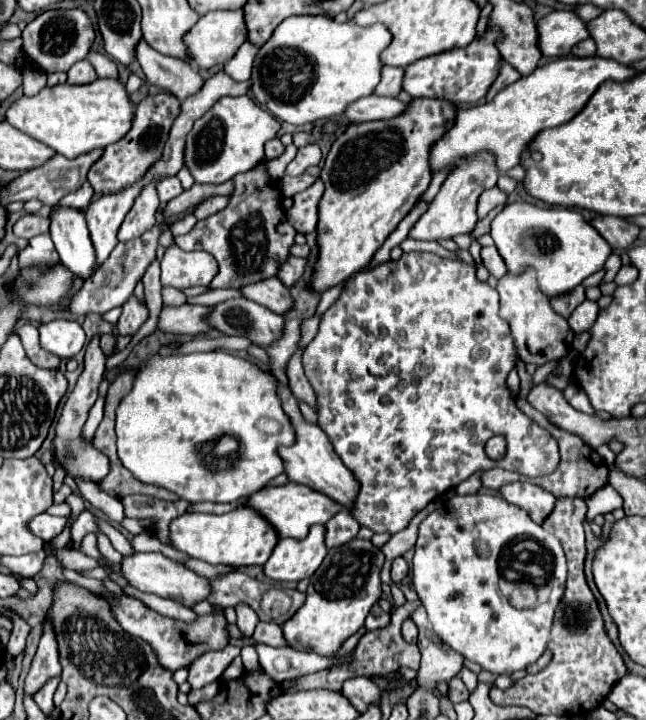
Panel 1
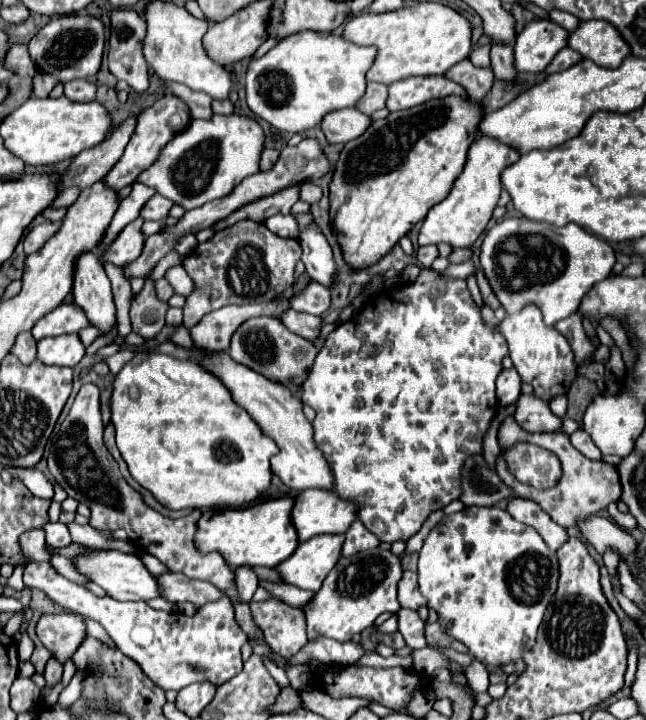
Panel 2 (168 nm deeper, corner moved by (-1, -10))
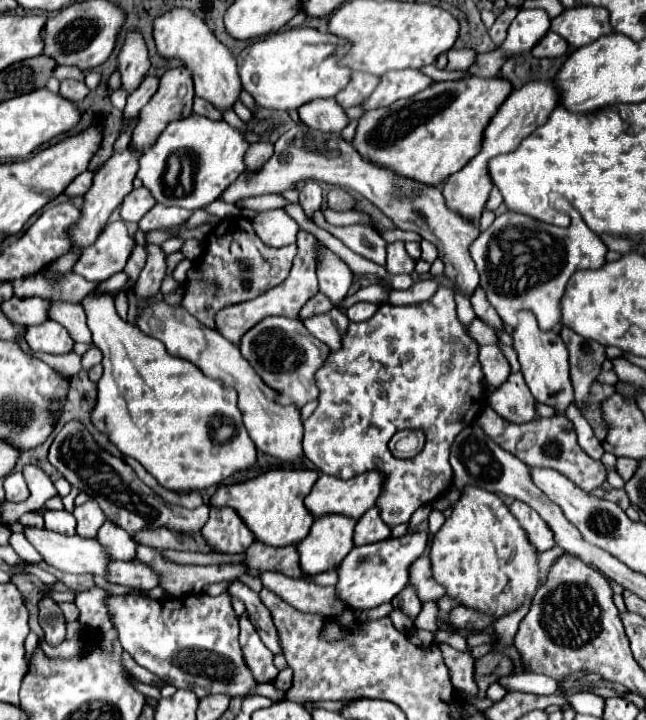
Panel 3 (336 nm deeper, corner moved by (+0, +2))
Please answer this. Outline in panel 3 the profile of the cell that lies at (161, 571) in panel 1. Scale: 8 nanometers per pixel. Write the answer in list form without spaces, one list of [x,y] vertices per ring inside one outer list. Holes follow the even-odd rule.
[[[25,528],[25,536],[39,550],[39,554],[45,558],[45,562],[51,564],[51,566],[55,566],[61,572],[91,574],[91,576],[109,578],[109,562],[113,558],[109,556],[109,552],[105,550],[105,546],[101,546],[101,542],[97,538],[83,538],[79,534],[63,536],[63,534],[51,532],[47,528],[43,528],[43,530],[39,530],[39,528]]]

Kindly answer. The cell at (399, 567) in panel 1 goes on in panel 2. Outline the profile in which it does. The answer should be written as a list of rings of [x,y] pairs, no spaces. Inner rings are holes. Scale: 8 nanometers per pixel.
[[[404,570],[404,576],[398,584],[398,600],[402,608],[412,608],[418,610],[420,606],[428,606],[428,602],[424,600],[424,596],[418,590],[418,574]]]

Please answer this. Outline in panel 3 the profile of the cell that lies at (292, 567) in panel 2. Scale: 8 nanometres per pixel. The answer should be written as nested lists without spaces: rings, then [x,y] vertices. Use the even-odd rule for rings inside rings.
[[[323,516],[323,520],[315,520],[307,538],[297,544],[299,566],[305,574],[319,574],[331,570],[347,552],[353,548],[353,528],[355,520],[347,520],[345,516]]]

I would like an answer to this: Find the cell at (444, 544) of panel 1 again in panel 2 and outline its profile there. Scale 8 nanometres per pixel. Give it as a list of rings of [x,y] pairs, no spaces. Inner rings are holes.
[[[470,506],[446,516],[430,532],[420,550],[418,584],[420,592],[428,598],[428,608],[438,612],[438,622],[452,638],[464,642],[476,660],[504,666],[512,660],[520,660],[524,650],[534,646],[540,620],[544,618],[548,600],[558,586],[558,560],[534,528],[514,520],[506,510],[498,506]],[[530,584],[542,588],[536,598],[530,598],[528,590],[534,588]]]

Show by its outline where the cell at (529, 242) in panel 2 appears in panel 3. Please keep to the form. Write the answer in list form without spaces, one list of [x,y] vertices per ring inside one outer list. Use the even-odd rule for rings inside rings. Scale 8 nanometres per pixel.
[[[509,210],[497,216],[495,222],[477,236],[469,250],[481,276],[481,288],[487,292],[501,320],[511,328],[517,324],[519,310],[533,310],[541,330],[559,328],[561,298],[567,280],[575,270],[599,268],[607,262],[607,246],[591,232],[577,212],[573,212],[571,224],[561,228]]]

